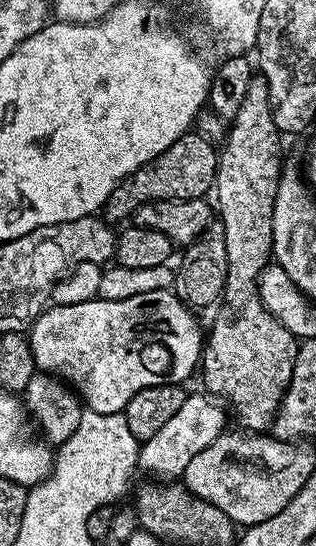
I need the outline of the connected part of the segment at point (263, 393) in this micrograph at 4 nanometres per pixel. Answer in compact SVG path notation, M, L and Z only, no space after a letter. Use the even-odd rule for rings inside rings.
M254 75L248 84L247 95L244 95L238 114L228 126L217 158L215 209L227 239L226 287L219 315L213 325L208 326L207 340L204 342L199 362L200 376L205 376L204 388L210 394L213 392L215 396L222 397L231 413L233 408L233 413L241 424L238 426L245 431L265 431L272 426L273 416L276 415L283 395L291 383L299 348L298 338L281 325L275 315L269 313L258 293L261 272L270 264L273 255L273 208L283 168L281 141L283 134L275 127L275 119L271 115L271 99L265 78Z

